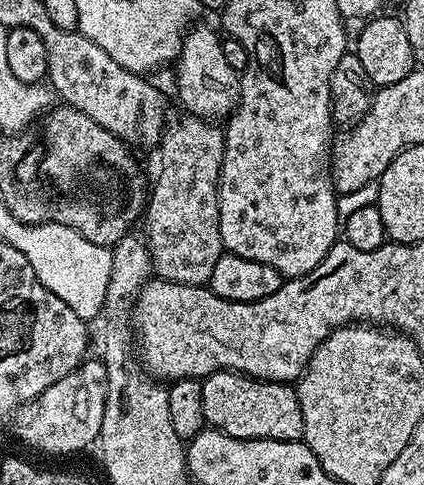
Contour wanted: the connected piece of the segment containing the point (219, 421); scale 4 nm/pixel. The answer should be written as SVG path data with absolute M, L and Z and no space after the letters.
M217 370L201 382L203 392L203 416L214 430L222 430L227 436L236 438L266 438L300 442L304 439L303 412L299 408L296 389L284 382L267 382L264 378L251 378L231 370Z

